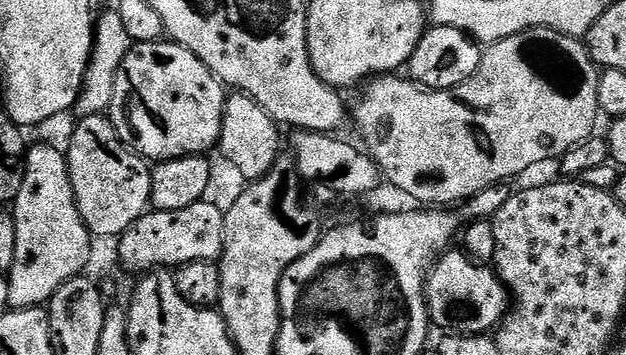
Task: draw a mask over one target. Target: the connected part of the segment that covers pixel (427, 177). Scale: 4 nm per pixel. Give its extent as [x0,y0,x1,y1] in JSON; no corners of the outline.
[352,29,600,207]

